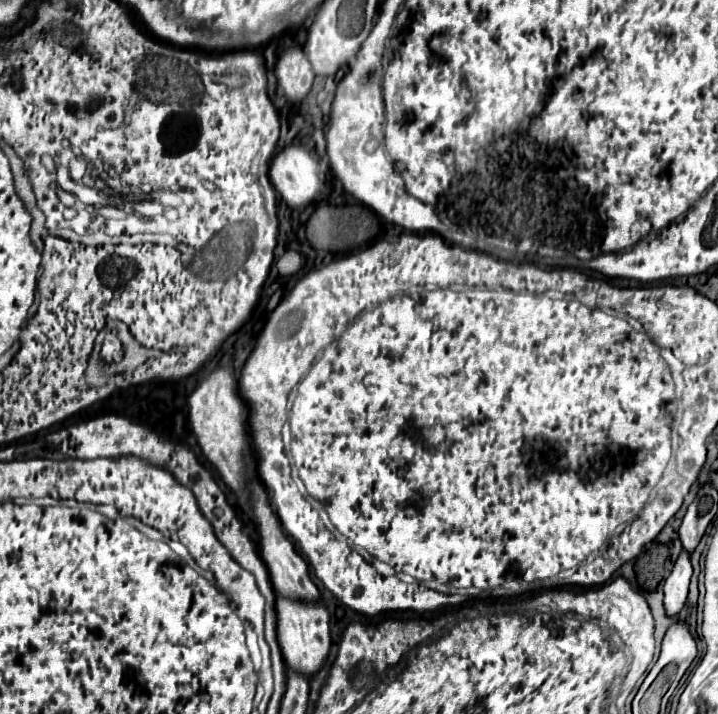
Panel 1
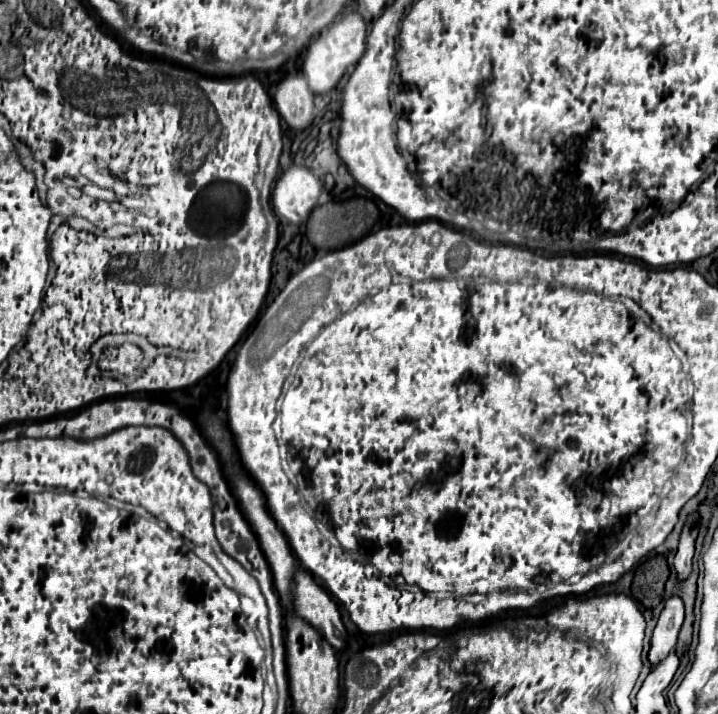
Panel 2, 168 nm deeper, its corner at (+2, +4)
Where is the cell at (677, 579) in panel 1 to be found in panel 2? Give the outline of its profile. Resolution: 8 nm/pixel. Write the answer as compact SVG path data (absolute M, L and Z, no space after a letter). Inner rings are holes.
M673 595L665 601L657 627L653 631L653 639L651 639L651 651L649 651L651 667L655 667L667 653L675 649L677 635L683 623L683 611L685 609L679 595Z

